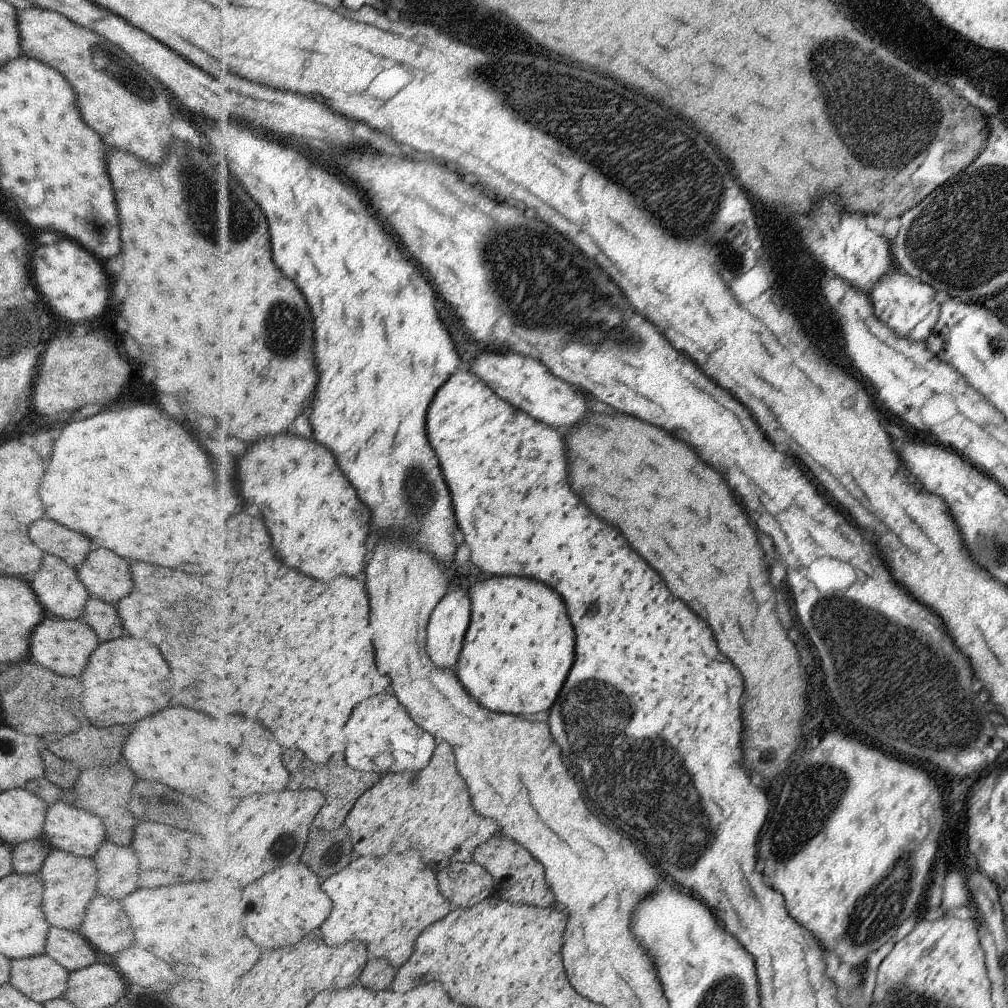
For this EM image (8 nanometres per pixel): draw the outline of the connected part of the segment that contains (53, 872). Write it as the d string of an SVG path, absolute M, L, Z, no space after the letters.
M52 849L37 874L44 886L43 911L52 927L69 931L80 930L86 908L97 895L97 864L92 858L86 858L60 849Z

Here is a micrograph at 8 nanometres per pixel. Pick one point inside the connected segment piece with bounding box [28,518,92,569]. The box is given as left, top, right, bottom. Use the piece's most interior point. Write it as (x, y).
(54, 539)

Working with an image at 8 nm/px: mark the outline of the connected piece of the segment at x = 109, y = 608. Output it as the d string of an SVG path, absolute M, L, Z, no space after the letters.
M88 599L82 620L94 630L100 643L120 638L124 632L117 607L100 599Z

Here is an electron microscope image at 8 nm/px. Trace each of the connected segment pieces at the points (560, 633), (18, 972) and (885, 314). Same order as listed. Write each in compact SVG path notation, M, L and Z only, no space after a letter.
M494 576L467 591L472 601L474 624L470 622L466 632L466 652L462 654L460 670L466 692L470 692L482 708L490 708L490 712L516 716L548 712L574 664L575 634L558 592L538 580L518 576Z
M45 952L30 958L13 959L9 983L38 1004L62 998L71 972Z
M896 267L894 271L886 272L886 276L878 280L878 284L874 284L874 290L869 293L869 298L873 302L873 308L878 310L878 320L890 324L890 328L894 328L898 336L906 336L908 340L926 340L932 334L941 311L941 305L936 300L936 292L932 286L912 278L910 274Z

